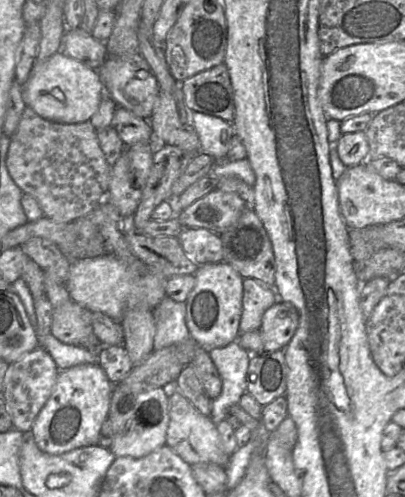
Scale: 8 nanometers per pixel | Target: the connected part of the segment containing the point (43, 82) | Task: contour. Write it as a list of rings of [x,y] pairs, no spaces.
[[[59,51],[40,64],[34,64],[28,81],[22,86],[26,106],[42,118],[65,124],[90,121],[105,95],[105,90],[96,69]]]

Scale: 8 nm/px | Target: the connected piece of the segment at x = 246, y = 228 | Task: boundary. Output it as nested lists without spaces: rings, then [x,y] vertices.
[[[246,207],[239,219],[220,234],[224,247],[224,261],[245,278],[254,278],[275,289],[276,261],[272,242],[255,210]]]

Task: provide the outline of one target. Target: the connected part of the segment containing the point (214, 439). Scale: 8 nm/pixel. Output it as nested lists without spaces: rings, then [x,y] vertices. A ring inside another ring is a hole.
[[[171,389],[169,393],[166,445],[191,466],[199,463],[213,463],[226,467],[230,460],[230,456],[224,451],[217,425],[210,417],[199,413],[191,402],[176,389]]]

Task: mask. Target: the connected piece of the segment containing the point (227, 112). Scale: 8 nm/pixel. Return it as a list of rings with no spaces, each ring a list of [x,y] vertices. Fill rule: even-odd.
[[[224,63],[185,79],[180,90],[187,109],[233,122],[233,89]]]

